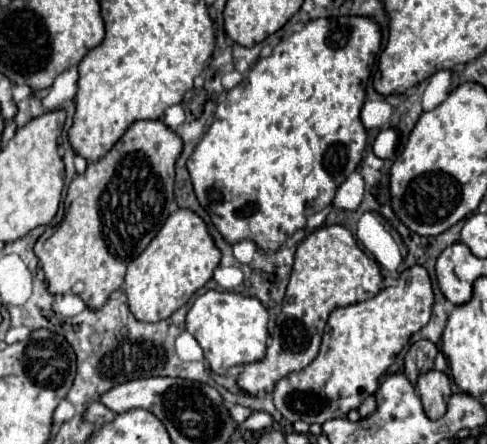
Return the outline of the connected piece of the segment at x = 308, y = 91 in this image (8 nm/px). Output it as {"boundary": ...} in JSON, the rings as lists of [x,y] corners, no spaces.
{"boundary":[[[318,18],[314,22],[304,24],[300,32],[294,32],[288,40],[282,40],[278,46],[274,46],[272,54],[264,60],[258,60],[254,68],[248,72],[248,76],[232,90],[224,94],[220,104],[214,112],[214,122],[206,130],[200,144],[194,148],[192,156],[186,162],[186,168],[190,172],[190,180],[194,186],[194,194],[198,202],[206,208],[212,224],[222,234],[222,238],[228,244],[236,244],[242,240],[252,240],[260,250],[264,252],[276,252],[288,236],[292,236],[296,230],[304,228],[306,216],[310,212],[322,210],[324,206],[332,204],[332,198],[338,190],[338,186],[356,170],[356,166],[362,160],[362,152],[366,146],[366,130],[360,122],[360,108],[364,104],[364,82],[370,78],[370,72],[376,62],[376,54],[380,50],[380,28],[374,26],[374,22],[366,22],[366,18]]]}

